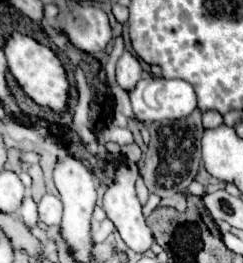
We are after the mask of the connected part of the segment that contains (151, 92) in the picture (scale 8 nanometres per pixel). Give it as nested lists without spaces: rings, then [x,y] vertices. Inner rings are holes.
[[[143,78],[137,88],[129,92],[133,112],[139,120],[177,120],[189,116],[197,108],[197,96],[185,80]]]

